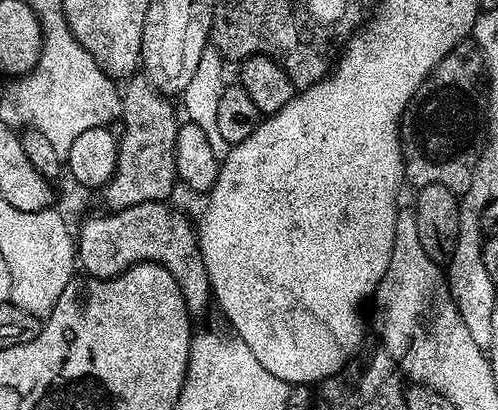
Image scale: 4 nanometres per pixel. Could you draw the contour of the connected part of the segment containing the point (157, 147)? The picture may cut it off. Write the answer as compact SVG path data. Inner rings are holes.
M131 78L126 81L121 92L123 110L121 113L121 125L123 124L123 136L118 137L119 153L117 154L117 166L109 183L103 185L101 195L108 205L108 209L128 208L137 206L141 202L163 202L168 199L174 188L177 188L175 174L175 157L179 143L179 129L181 120L175 117L175 108L168 97L162 96L158 90L147 81L146 78Z

